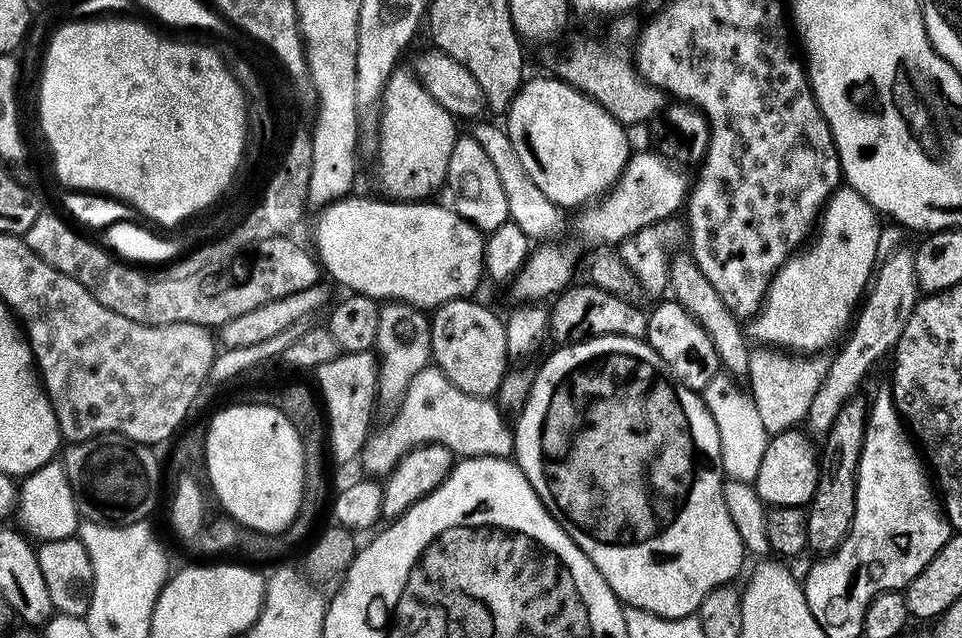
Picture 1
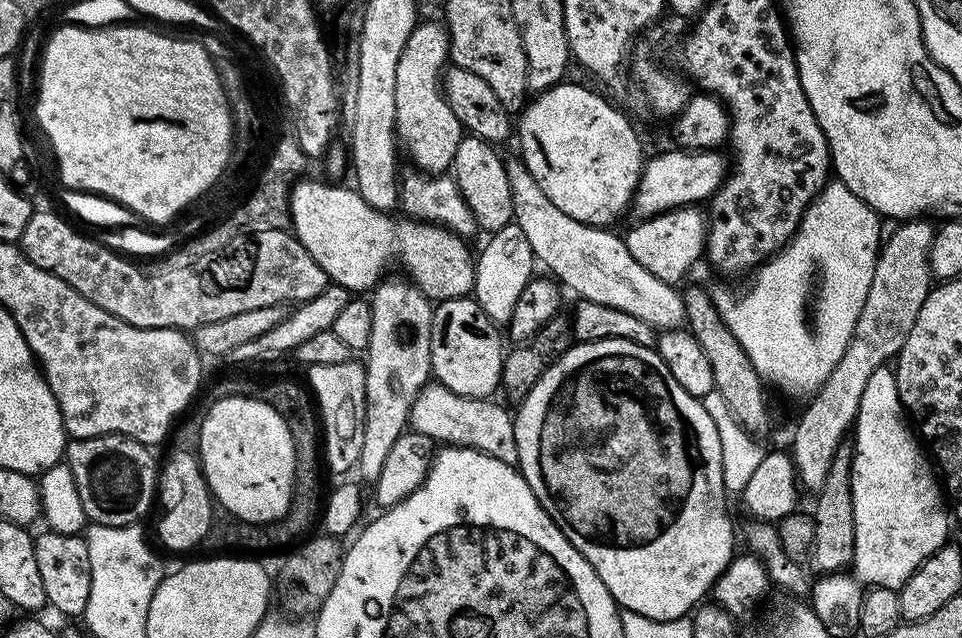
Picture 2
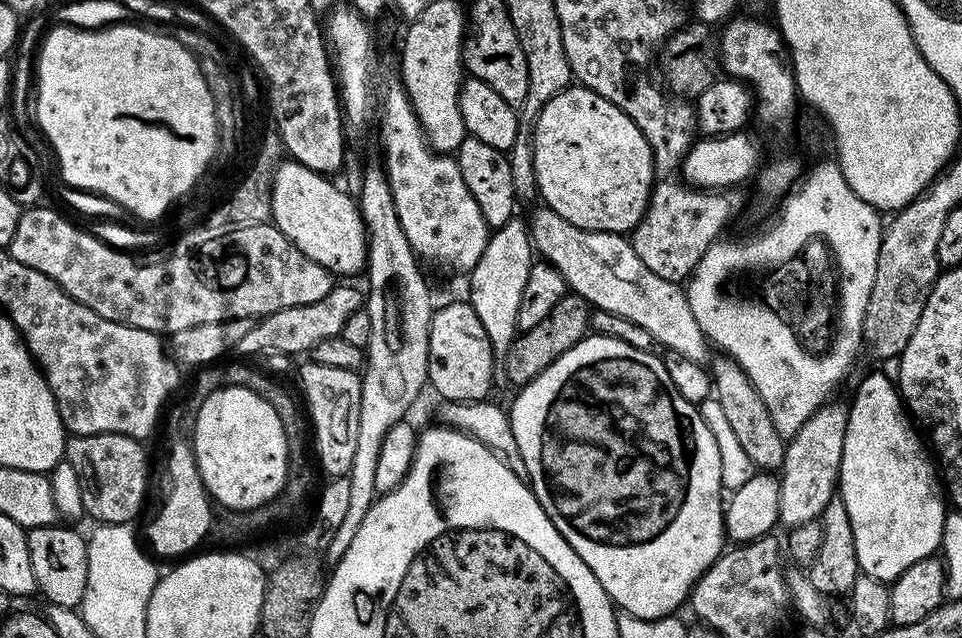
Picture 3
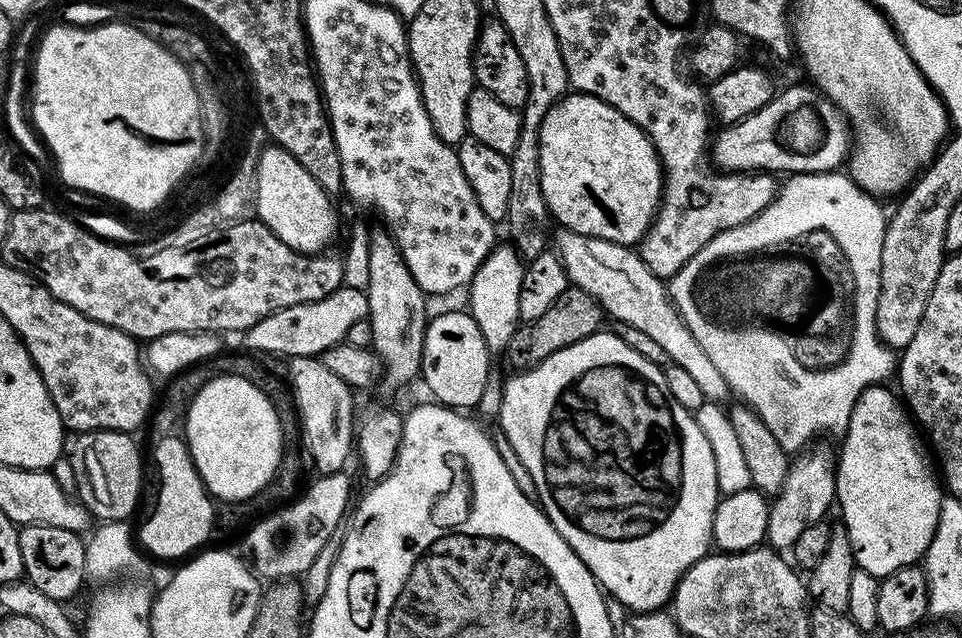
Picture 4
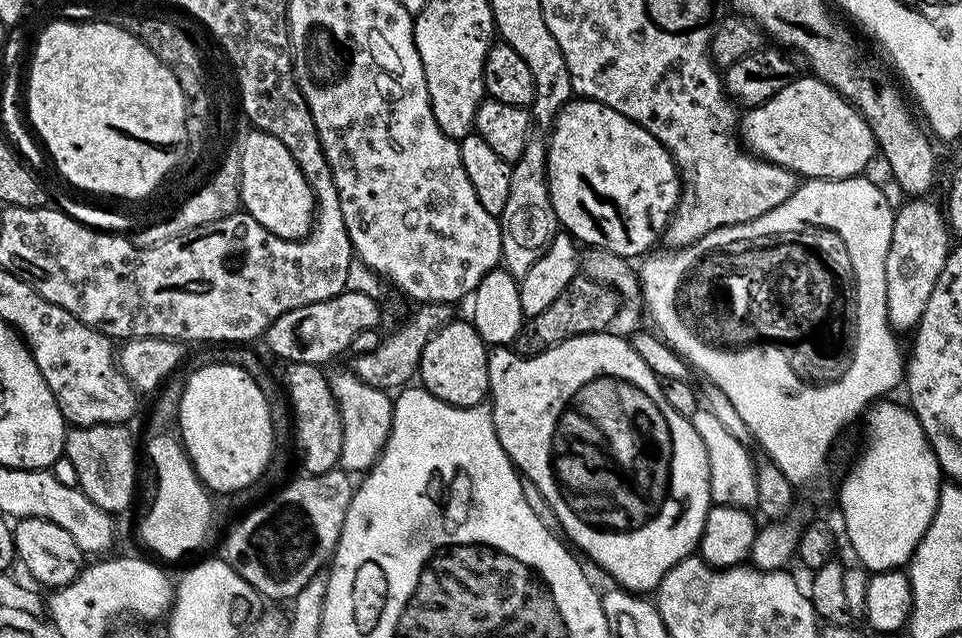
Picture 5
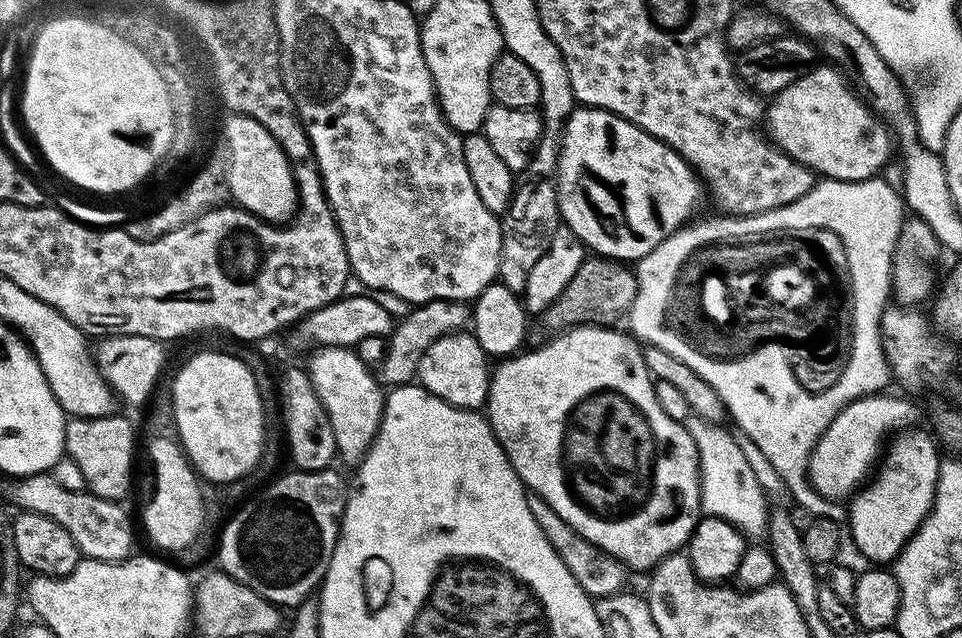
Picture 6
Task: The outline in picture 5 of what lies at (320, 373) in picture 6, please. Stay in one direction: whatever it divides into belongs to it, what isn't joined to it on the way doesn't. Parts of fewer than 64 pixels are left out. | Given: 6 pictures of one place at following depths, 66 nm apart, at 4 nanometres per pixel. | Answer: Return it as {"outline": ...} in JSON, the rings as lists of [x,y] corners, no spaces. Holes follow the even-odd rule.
{"outline":[[[351,370],[331,373],[330,383],[342,422],[339,467],[349,474],[367,473],[384,451],[384,444],[388,441],[392,429],[393,397],[374,386],[366,386],[366,382],[362,382]]]}

